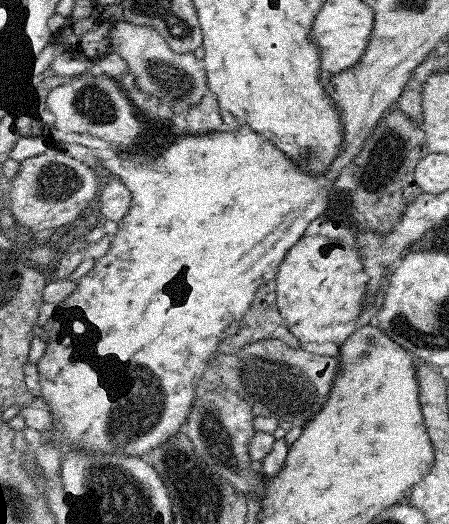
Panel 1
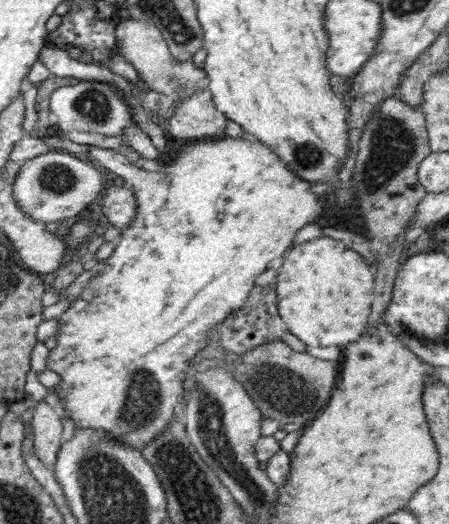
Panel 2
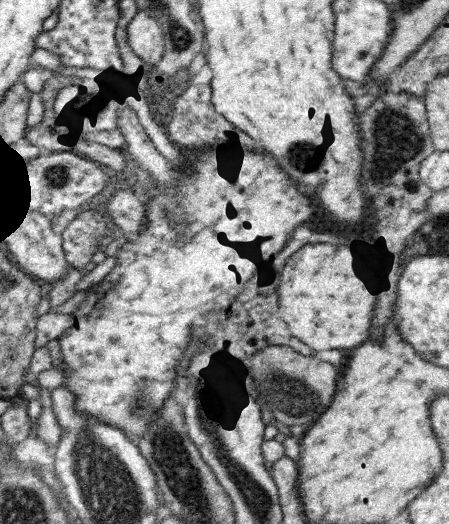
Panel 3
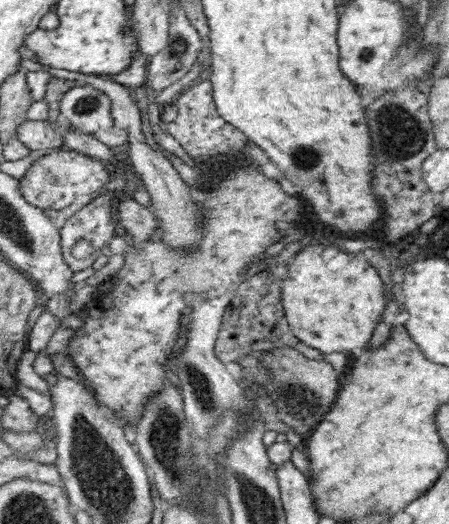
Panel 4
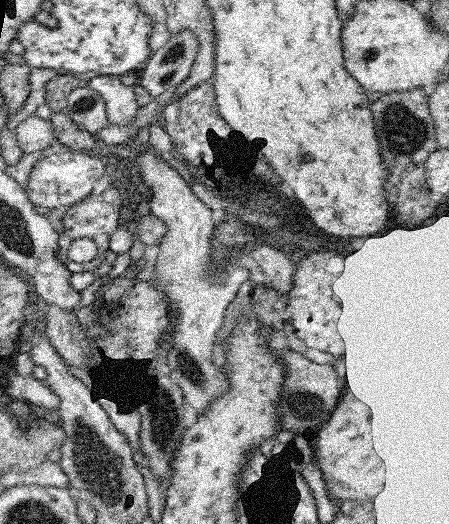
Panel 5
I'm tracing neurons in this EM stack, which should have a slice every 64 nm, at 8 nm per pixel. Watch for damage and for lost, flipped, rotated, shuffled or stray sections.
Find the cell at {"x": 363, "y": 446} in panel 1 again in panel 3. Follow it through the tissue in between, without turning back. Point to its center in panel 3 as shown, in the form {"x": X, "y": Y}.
{"x": 373, "y": 452}

